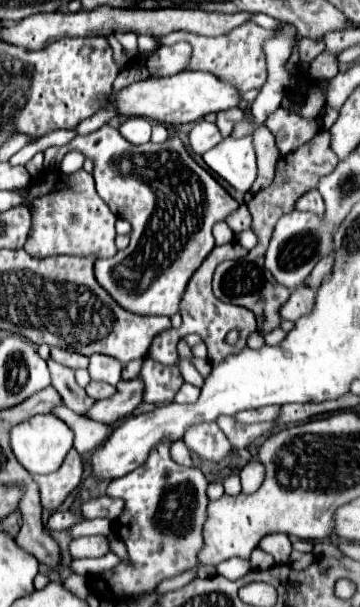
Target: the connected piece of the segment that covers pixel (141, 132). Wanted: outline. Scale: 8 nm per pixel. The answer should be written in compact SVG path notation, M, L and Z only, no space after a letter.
M129 117L121 127L119 133L133 145L149 143L151 139L151 121L143 117Z

